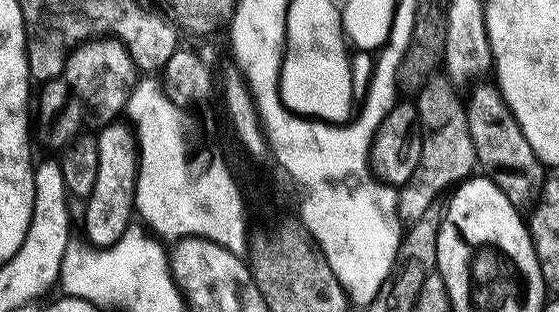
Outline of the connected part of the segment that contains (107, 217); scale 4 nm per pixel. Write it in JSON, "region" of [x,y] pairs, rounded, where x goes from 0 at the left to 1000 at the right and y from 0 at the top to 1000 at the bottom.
{"region":[[[200,391],[182,410],[181,429],[174,433],[175,462],[175,574],[170,580],[168,615],[152,644],[150,660],[150,744],[159,776],[172,795],[191,795],[209,776],[229,734],[240,670],[240,593],[243,590],[245,516],[243,474],[236,446],[234,420],[224,404]]]}

